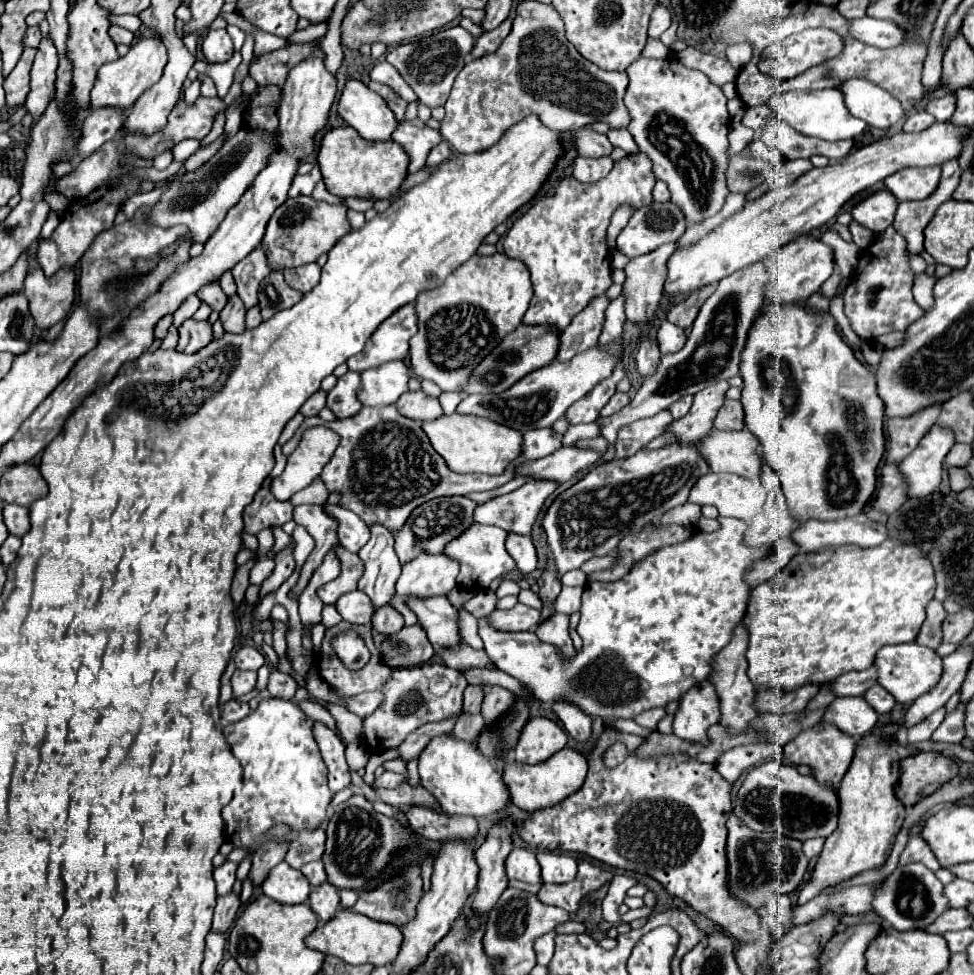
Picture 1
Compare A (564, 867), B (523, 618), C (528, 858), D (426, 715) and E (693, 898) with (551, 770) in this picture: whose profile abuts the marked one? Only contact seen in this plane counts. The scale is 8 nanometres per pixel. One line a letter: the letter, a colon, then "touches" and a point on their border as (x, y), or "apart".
A: apart
B: apart
C: apart
D: apart
E: touches (572, 793)

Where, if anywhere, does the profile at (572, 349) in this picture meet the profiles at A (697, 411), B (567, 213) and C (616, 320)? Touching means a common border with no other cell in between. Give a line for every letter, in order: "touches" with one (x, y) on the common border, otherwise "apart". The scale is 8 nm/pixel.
A: apart
B: touches (580, 311)
C: touches (603, 322)

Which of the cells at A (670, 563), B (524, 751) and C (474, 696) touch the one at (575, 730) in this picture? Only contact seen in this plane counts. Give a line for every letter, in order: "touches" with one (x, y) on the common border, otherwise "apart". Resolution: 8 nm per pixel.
A: touches (574, 704)
B: touches (563, 727)
C: apart

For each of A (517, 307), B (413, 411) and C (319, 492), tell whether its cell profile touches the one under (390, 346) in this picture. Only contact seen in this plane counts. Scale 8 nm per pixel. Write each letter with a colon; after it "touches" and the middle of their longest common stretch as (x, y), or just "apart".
A: touches (417, 329)
B: apart
C: apart

